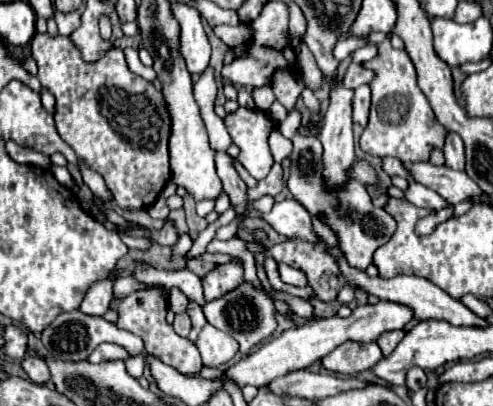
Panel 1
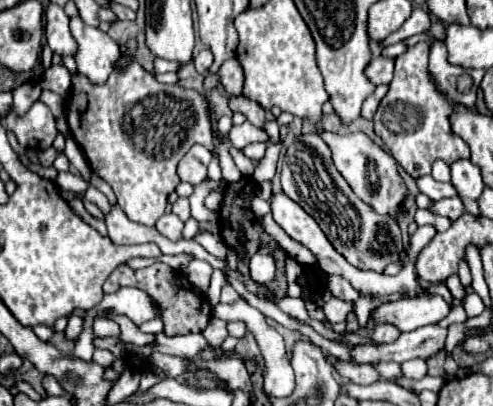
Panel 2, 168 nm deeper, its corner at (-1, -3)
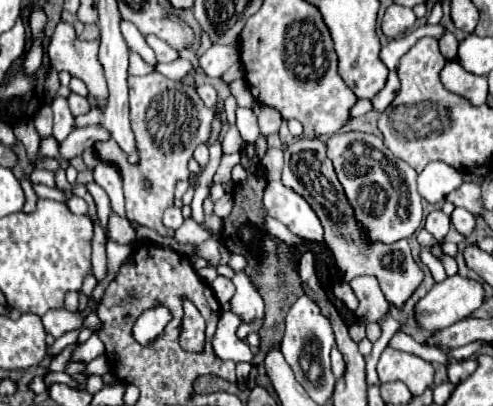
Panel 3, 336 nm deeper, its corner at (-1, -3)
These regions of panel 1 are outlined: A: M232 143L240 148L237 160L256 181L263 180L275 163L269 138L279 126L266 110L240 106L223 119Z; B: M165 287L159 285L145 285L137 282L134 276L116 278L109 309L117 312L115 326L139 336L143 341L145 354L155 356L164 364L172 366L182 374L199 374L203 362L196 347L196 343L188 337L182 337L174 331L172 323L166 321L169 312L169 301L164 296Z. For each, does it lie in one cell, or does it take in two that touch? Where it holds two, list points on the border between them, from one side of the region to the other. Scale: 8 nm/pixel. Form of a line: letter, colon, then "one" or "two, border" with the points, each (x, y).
A: one
B: two, border (145, 286), (136, 288), (124, 295), (114, 296)

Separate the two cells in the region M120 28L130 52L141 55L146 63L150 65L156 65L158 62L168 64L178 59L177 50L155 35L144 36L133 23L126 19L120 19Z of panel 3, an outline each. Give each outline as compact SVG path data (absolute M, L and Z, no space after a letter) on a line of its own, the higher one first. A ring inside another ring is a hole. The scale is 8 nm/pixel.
M120 19L120 28L123 39L125 39L125 44L129 47L130 52L141 55L141 58L150 65L158 63L153 50L145 42L144 35L137 30L137 27L133 23L130 23L126 19Z
M147 34L144 36L145 42L147 43L148 47L153 50L156 61L163 63L173 63L178 59L178 51L170 47L165 41L158 38L155 35Z

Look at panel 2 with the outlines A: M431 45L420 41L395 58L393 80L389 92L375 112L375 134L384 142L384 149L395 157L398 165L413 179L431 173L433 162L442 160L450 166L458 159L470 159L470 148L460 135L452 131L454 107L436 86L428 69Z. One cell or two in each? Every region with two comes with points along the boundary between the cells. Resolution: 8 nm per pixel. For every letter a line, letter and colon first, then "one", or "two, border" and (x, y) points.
A: one

